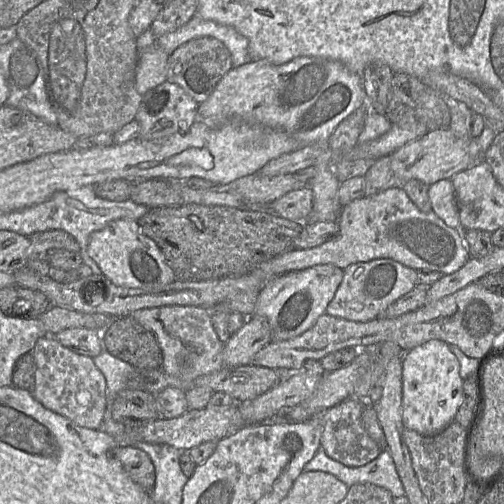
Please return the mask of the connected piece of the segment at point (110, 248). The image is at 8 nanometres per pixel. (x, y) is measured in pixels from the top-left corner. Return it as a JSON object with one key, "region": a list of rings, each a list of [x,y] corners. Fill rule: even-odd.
{"region":[[[118,219],[93,232],[86,248],[88,256],[99,266],[102,274],[114,284],[146,292],[159,292],[175,281],[158,245],[146,237],[137,222]]]}

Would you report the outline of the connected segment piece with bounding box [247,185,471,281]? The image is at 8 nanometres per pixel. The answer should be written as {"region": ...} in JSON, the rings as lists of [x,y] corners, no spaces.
{"region":[[[400,185],[351,201],[341,208],[337,222],[339,232],[332,239],[314,248],[287,251],[260,263],[247,274],[265,278],[269,281],[278,275],[315,265],[332,264],[344,270],[348,266],[358,262],[390,258],[415,270],[432,270],[438,271],[443,275],[448,275],[458,271],[471,258],[463,239],[462,230],[448,226],[433,211],[421,211]]]}

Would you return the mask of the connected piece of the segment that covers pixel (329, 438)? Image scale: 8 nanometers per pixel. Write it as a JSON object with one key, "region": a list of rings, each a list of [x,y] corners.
{"region":[[[349,397],[335,406],[320,411],[313,417],[323,425],[320,447],[336,461],[350,467],[363,466],[380,454],[382,448],[368,435],[362,425],[361,415],[367,400]]]}

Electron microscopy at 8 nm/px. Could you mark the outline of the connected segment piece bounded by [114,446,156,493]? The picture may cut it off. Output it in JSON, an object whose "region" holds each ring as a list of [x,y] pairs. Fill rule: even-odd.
{"region":[[[118,446],[114,456],[129,477],[145,491],[151,493],[156,479],[154,465],[146,452],[135,446]]]}

